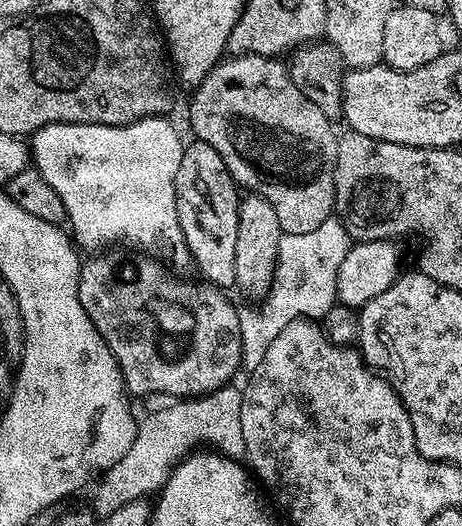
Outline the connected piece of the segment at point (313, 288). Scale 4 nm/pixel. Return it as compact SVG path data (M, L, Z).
M327 218L324 224L316 230L307 231L302 235L286 233L278 244L278 263L274 269L274 278L271 281L270 291L264 298L265 307L261 311L257 307L244 307L239 309L238 325L242 343L242 366L251 371L259 366L261 359L265 357L265 351L269 343L284 330L290 322L299 320L320 320L336 304L336 281L337 271L340 270L341 262L351 246L351 238L347 234L342 222L336 218Z

